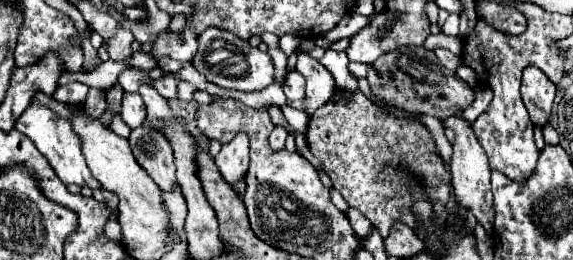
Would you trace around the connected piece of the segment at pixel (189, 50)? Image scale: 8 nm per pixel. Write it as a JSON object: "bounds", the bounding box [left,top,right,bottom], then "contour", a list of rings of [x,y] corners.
{"bounds":[152,27,198,61],"contour":[[[188,27],[184,29],[182,35],[162,31],[158,35],[158,39],[154,41],[152,51],[156,55],[166,55],[166,57],[172,57],[172,59],[178,59],[178,61],[192,61],[192,57],[198,51],[198,41]]]}

